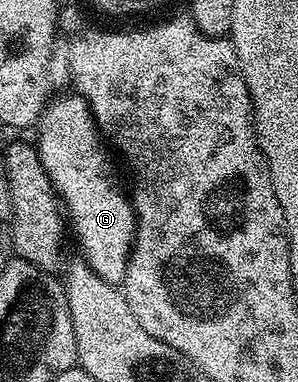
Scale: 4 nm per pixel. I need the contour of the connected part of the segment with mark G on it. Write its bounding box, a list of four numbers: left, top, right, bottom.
[39,94,135,286]

